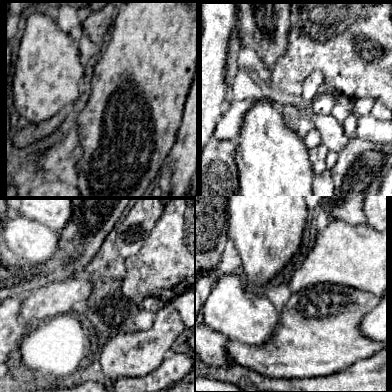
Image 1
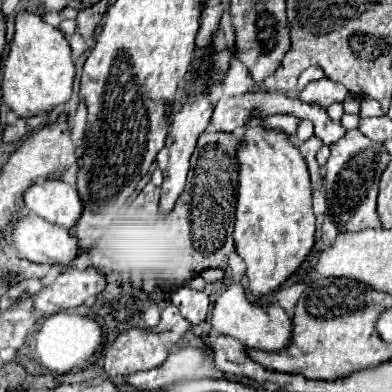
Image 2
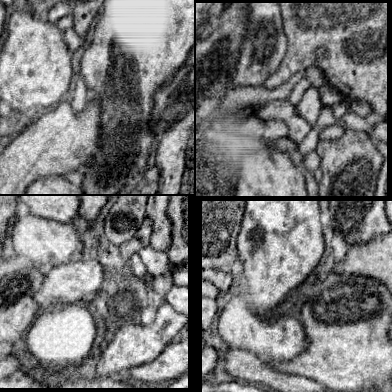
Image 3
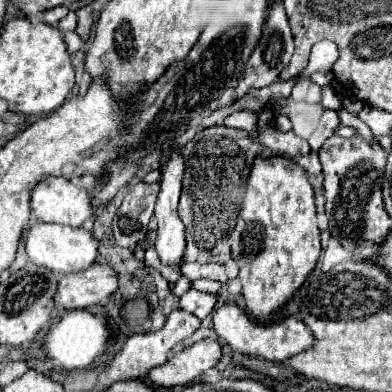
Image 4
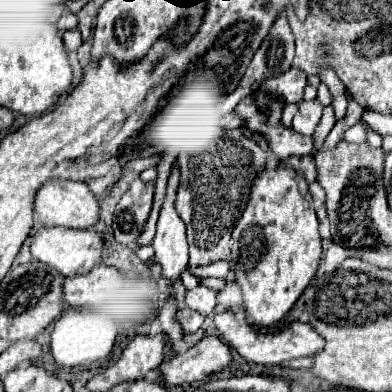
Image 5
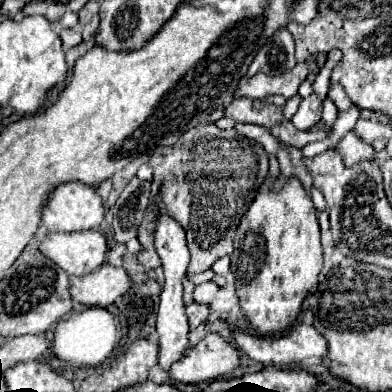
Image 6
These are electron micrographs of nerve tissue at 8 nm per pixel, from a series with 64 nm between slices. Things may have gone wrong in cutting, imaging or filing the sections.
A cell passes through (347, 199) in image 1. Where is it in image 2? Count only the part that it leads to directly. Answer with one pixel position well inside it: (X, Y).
(353, 173)

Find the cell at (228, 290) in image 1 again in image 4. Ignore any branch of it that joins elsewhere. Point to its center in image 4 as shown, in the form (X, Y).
(279, 343)

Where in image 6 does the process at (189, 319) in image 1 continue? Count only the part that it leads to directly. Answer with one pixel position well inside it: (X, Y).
(205, 293)

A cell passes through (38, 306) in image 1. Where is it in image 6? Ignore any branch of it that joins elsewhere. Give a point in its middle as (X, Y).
(103, 288)

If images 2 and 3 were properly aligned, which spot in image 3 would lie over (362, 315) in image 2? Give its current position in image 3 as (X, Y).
(367, 320)

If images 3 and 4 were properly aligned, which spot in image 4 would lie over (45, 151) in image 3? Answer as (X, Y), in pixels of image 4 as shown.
(47, 154)

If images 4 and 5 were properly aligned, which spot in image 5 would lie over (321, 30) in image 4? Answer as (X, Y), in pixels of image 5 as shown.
(321, 30)

